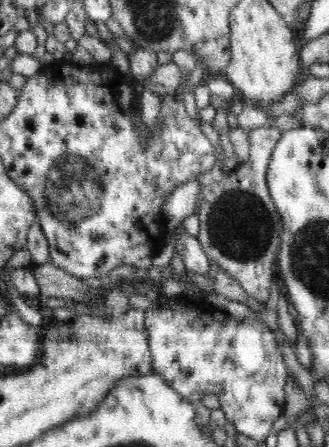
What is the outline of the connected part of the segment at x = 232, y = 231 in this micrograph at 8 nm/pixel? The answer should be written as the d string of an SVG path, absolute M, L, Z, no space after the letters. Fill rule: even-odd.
M258 127L247 132L253 157L238 165L228 177L222 177L220 167L216 165L206 179L198 181L202 199L197 210L200 222L197 240L204 253L210 260L216 261L221 271L238 281L248 295L266 305L283 230L281 217L268 191L266 171L282 132L278 127Z

